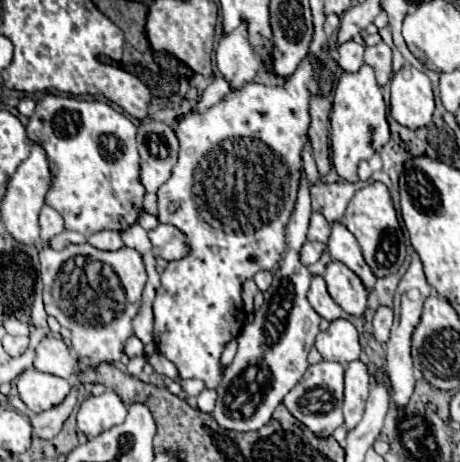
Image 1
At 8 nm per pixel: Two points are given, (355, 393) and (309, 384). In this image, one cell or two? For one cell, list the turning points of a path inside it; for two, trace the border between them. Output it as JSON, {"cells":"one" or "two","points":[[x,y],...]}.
{"cells":"two","points":[[344,426],[345,419],[343,414],[343,400],[345,391],[345,366]]}

